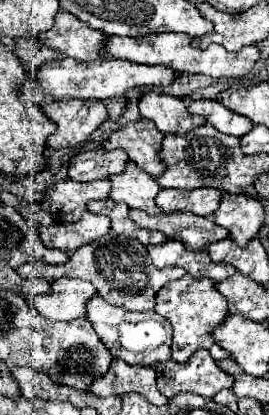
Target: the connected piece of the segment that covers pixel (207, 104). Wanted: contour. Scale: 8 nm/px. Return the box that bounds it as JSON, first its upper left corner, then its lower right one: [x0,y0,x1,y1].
[187,100,253,138]

